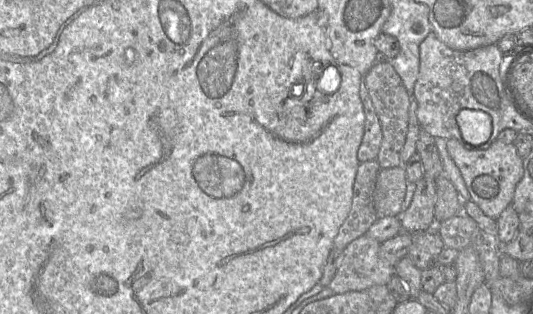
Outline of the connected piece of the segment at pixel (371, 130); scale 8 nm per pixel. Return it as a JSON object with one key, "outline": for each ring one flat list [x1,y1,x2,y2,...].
{"outline":[[364,77,360,83,360,98,365,113,364,134,357,151,359,162,375,160,382,142,382,128,368,93]]}

